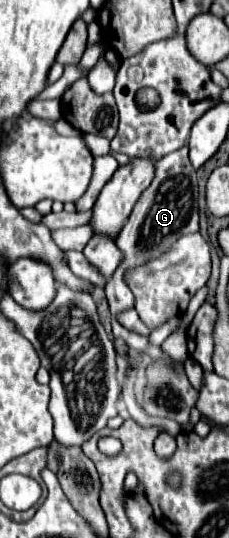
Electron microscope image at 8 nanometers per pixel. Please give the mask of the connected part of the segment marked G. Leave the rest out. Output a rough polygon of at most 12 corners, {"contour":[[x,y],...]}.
{"contour":[[188,148],[156,162],[116,246],[124,258],[104,292],[114,338],[152,360],[148,336],[118,324],[134,306],[126,272],[200,230]]}

